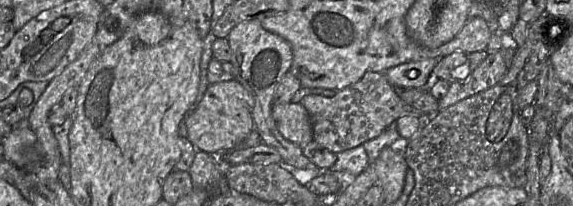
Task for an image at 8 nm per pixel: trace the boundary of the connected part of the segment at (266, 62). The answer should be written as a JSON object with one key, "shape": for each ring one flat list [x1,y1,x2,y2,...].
{"shape":[[257,18,237,24,230,31,227,39,231,49,230,63,234,67,235,79,253,98,253,121,262,142,278,151,282,163,292,171,299,183,309,186,312,178,326,170,322,170,312,163,303,154,302,147,286,140,281,135,271,114,276,88,292,66,293,53,290,44,281,36,265,30,261,26,261,20]]}

